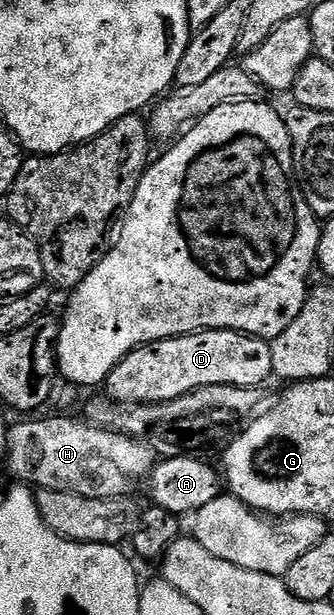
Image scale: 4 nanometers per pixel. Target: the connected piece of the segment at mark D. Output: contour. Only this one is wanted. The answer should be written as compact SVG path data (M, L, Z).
M197 330L194 334L185 334L184 336L176 336L175 338L165 338L159 342L149 342L146 346L137 346L128 357L120 360L120 364L116 364L116 368L112 368L110 375L106 377L104 383L105 397L109 401L125 408L127 406L157 406L160 402L171 402L180 396L184 396L188 392L192 392L196 388L208 388L212 384L232 384L233 386L248 386L258 388L261 382L271 380L273 375L272 352L270 351L271 343L265 338L254 338L250 334L243 334L241 330Z

